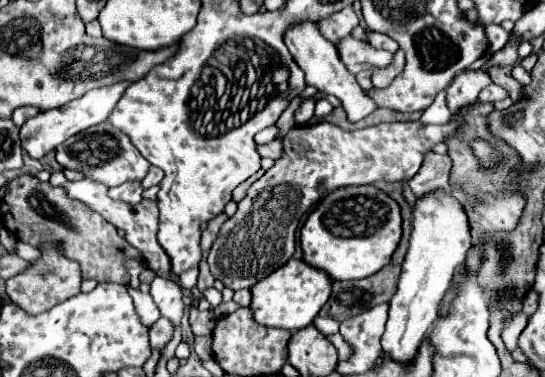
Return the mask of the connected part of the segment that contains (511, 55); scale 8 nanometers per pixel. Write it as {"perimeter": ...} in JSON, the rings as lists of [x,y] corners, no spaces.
{"perimeter":[[[513,39],[513,43],[507,43],[503,49],[499,49],[497,53],[493,53],[491,61],[483,69],[489,69],[491,65],[515,65],[515,61],[519,59],[517,47],[519,47],[519,43]]]}

